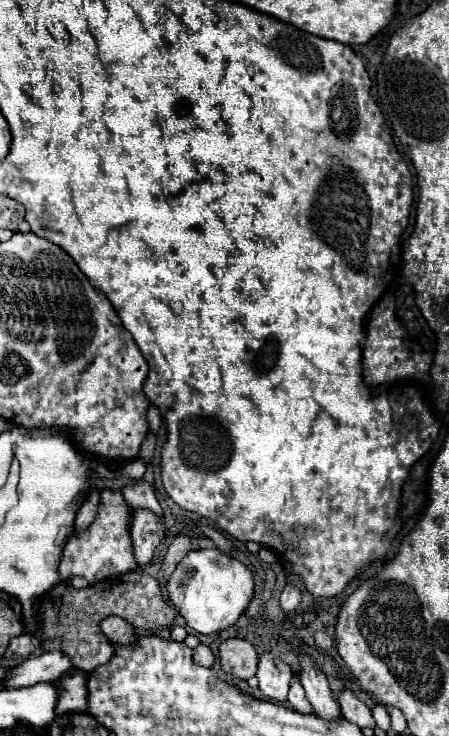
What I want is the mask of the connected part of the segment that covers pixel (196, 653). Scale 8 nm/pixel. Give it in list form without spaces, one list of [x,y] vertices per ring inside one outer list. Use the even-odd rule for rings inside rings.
[[[201,643],[197,649],[193,649],[193,659],[195,659],[197,663],[205,665],[205,667],[211,667],[211,665],[215,663],[213,651],[211,651],[207,645],[203,645],[203,643]]]

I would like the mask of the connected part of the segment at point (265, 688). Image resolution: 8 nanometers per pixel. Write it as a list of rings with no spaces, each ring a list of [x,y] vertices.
[[[267,653],[261,655],[259,669],[257,669],[257,679],[259,679],[259,691],[267,699],[277,699],[281,703],[287,701],[293,671],[285,661],[281,661],[279,657],[267,655]]]

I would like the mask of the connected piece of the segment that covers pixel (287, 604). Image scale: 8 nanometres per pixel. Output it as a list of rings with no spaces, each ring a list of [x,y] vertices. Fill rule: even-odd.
[[[287,585],[287,587],[283,589],[283,593],[281,593],[281,599],[279,599],[281,609],[283,609],[285,613],[293,613],[293,611],[297,609],[299,601],[301,601],[301,593],[299,593],[299,589],[295,589],[293,585]]]

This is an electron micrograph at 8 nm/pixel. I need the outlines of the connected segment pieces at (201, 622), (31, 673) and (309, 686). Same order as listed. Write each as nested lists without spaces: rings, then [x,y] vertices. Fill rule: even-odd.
[[[219,549],[189,551],[189,555],[185,555],[171,573],[165,587],[169,603],[179,611],[187,627],[201,635],[219,633],[231,627],[241,617],[241,613],[245,613],[255,595],[251,571],[241,561],[225,555]]]
[[[47,651],[39,657],[25,659],[17,667],[13,667],[5,679],[1,681],[5,689],[19,689],[31,687],[37,683],[51,683],[59,679],[71,665],[71,659],[61,651]]]
[[[303,655],[299,673],[301,673],[301,685],[307,693],[309,703],[313,705],[313,711],[321,715],[323,719],[341,719],[341,711],[339,711],[337,701],[331,695],[329,683],[323,671],[313,663],[309,655]]]

